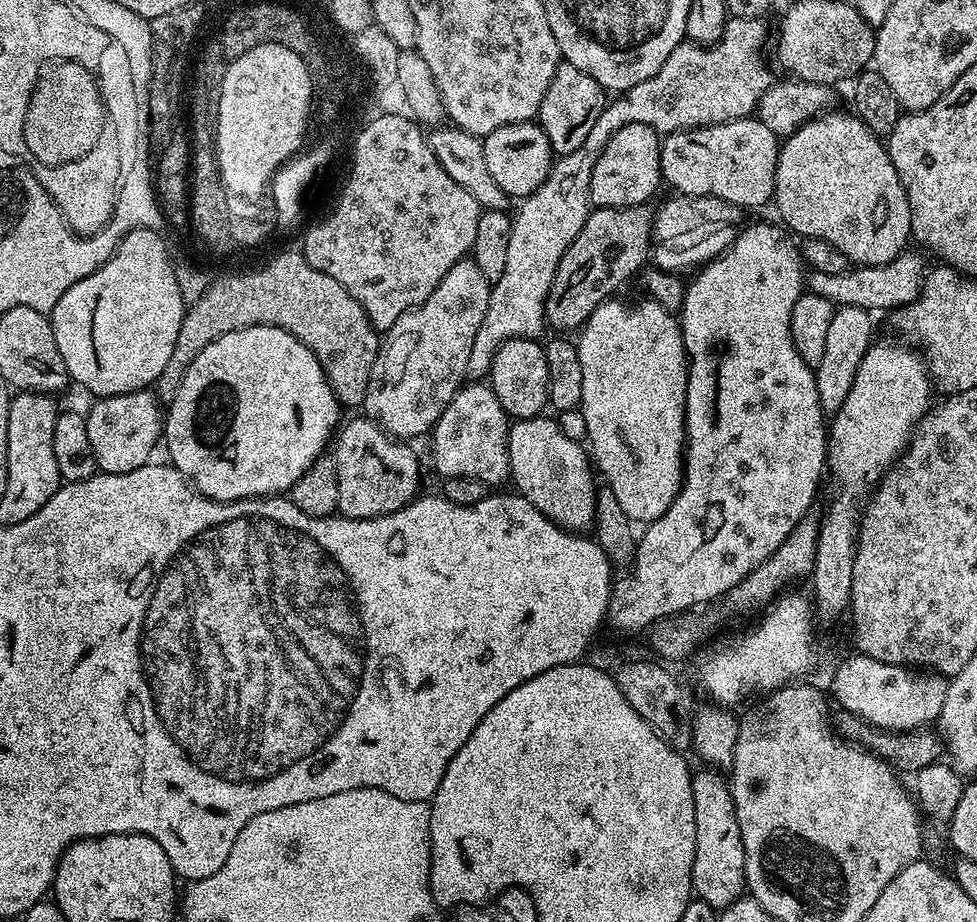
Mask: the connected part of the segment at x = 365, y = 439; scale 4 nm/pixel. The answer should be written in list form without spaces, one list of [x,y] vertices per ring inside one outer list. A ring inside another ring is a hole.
[[[361,418],[346,424],[339,429],[334,440],[339,515],[351,520],[385,516],[417,499],[421,491],[420,460],[411,448],[413,445],[389,436],[374,420]]]

